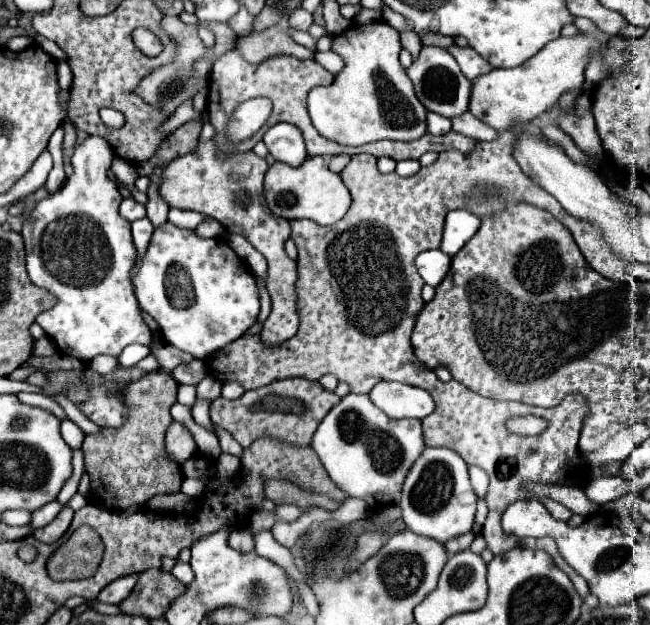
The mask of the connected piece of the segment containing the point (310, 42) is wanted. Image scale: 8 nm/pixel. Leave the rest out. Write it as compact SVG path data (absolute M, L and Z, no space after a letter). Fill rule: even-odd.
M287 29L289 33L291 33L291 37L299 43L299 45L303 45L303 47L307 47L307 49L315 49L315 43L317 43L317 39L313 39L309 33L303 33L303 31L295 31L295 29Z

